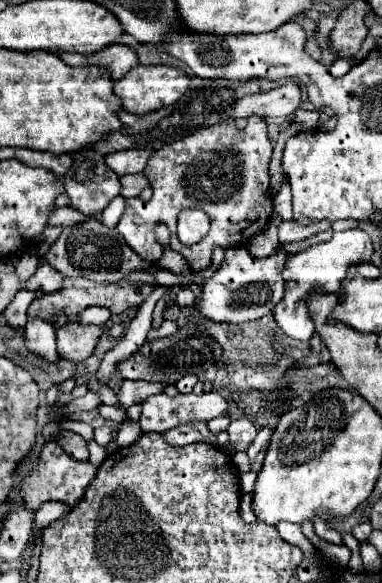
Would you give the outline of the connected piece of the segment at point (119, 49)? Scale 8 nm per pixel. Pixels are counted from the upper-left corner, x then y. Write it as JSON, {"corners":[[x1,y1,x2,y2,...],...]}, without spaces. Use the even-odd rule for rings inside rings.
{"corners":[[112,44,100,52,94,52,88,56,90,66,102,66,108,70,112,80,122,78,128,70,132,70,138,64,138,56,128,46]]}

